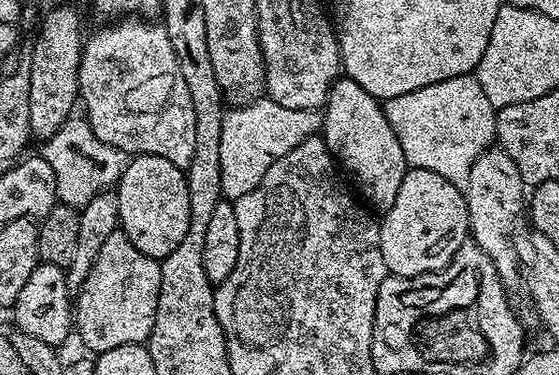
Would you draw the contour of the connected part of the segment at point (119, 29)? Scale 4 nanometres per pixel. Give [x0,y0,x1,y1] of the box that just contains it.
[78,19,194,170]

